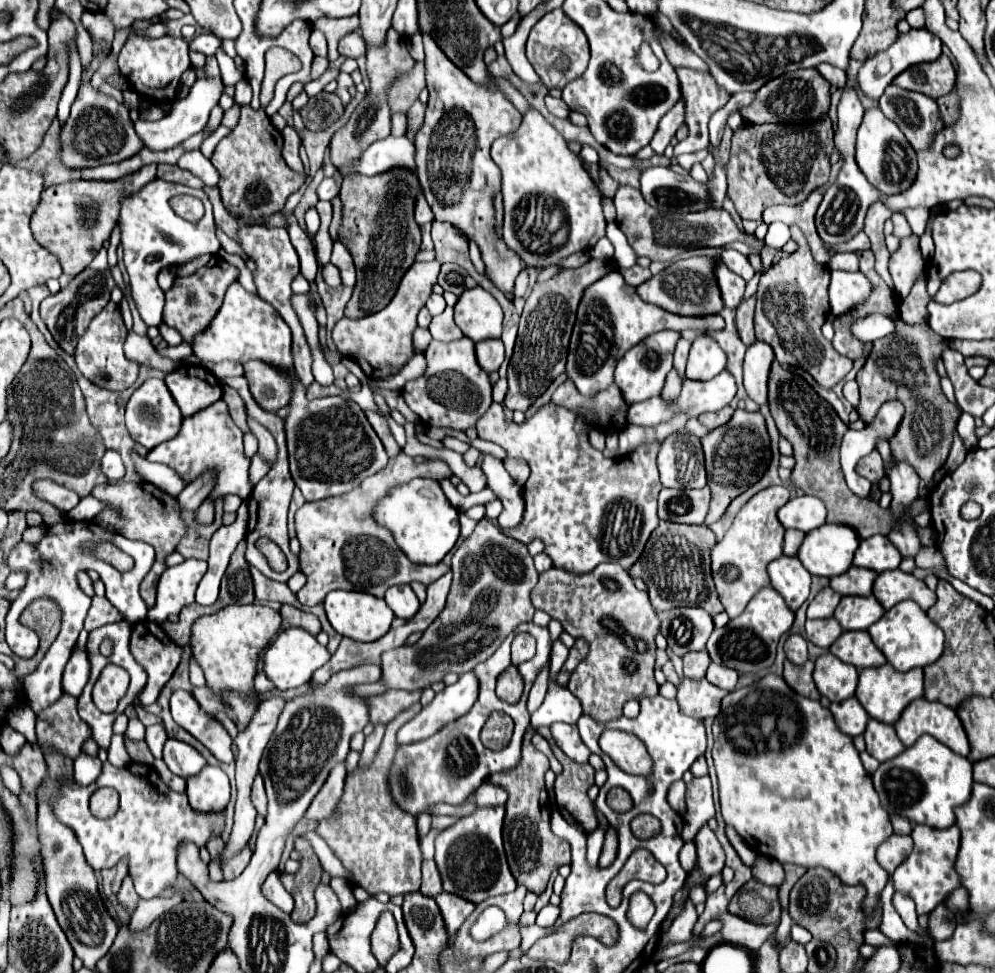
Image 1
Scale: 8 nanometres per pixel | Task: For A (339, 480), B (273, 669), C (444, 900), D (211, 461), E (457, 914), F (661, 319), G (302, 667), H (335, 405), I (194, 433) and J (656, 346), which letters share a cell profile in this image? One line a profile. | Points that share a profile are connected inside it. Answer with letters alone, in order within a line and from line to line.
A H
B G
C E
D I
F
J

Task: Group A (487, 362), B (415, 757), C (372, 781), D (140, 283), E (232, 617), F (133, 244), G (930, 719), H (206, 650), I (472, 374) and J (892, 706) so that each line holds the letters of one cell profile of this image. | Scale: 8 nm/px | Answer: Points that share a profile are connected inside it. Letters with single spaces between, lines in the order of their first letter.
A
B
C
D F
E H
G
I
J

